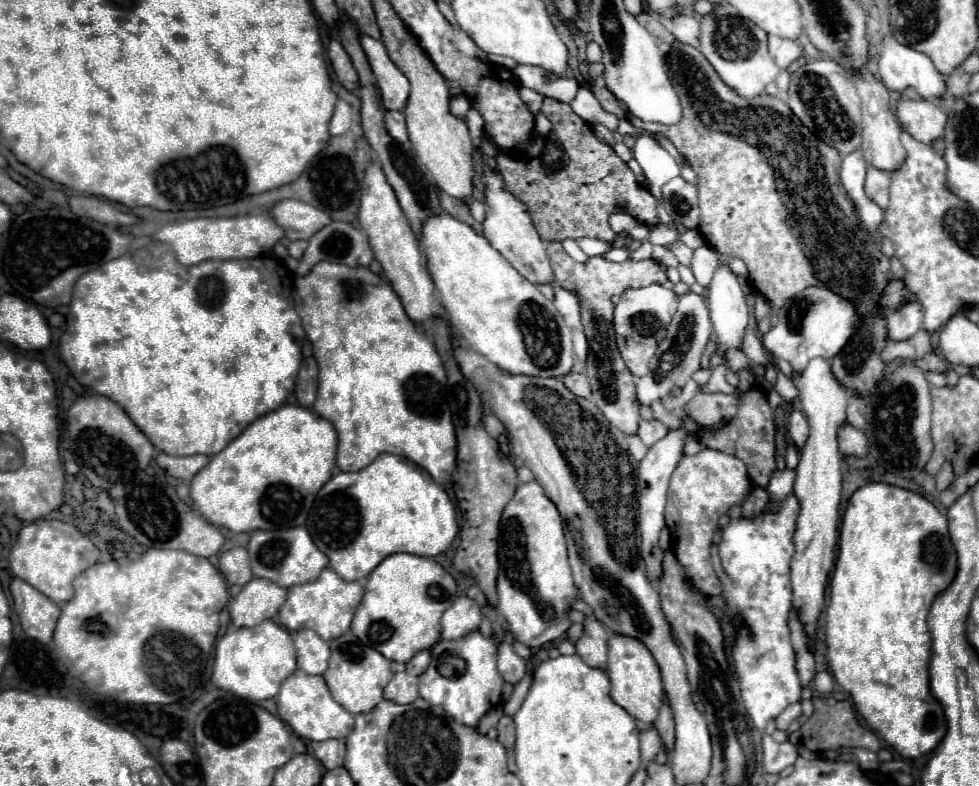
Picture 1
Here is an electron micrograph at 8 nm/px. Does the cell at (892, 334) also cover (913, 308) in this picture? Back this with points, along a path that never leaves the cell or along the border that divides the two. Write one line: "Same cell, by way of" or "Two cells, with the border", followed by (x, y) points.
Same cell, by way of (911, 328)

